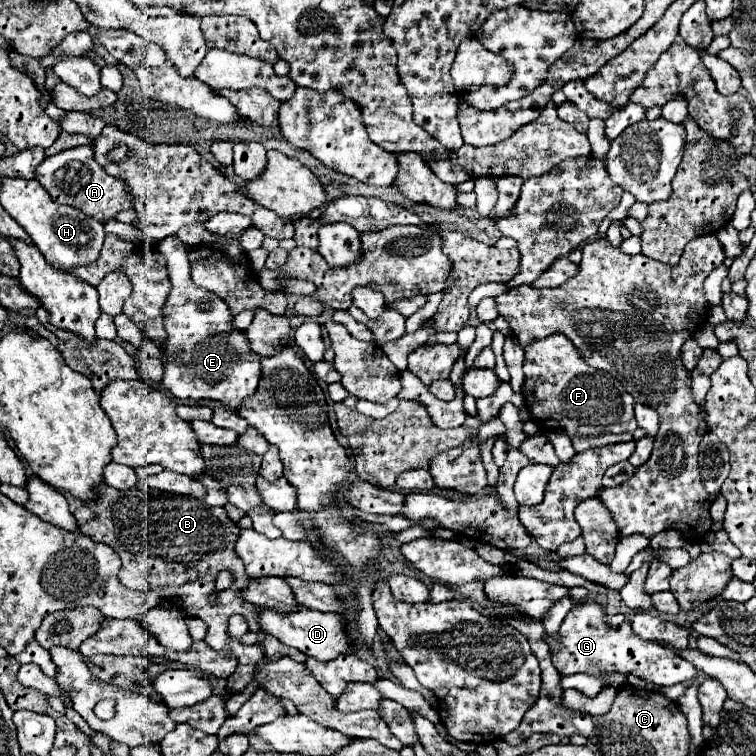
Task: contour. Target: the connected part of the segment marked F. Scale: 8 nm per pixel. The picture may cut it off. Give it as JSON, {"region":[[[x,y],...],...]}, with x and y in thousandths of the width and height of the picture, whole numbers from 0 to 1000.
{"region":[[[730,442],[693,458],[693,497],[690,524],[704,553],[741,558],[735,563],[754,579],[759,574],[791,577],[802,571],[839,571],[844,566],[839,526],[812,497],[772,481],[762,458],[743,442]]]}

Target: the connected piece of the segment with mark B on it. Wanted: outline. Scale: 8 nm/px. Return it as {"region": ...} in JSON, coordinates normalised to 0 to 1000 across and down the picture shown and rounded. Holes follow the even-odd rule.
{"region":[[[138,640],[132,646],[132,651],[135,651],[132,661],[119,664],[119,667],[108,667],[108,661],[103,661],[95,653],[85,653],[85,656],[87,656],[90,667],[93,667],[93,677],[103,688],[106,701],[114,709],[119,709],[122,714],[143,720],[159,735],[159,741],[161,741],[159,772],[164,772],[172,780],[188,780],[188,783],[209,780],[209,783],[214,783],[228,802],[233,802],[235,807],[246,810],[249,815],[267,817],[275,825],[275,839],[272,839],[270,847],[283,860],[312,865],[317,878],[341,878],[344,870],[349,868],[347,854],[323,854],[317,847],[307,847],[302,841],[302,817],[307,812],[325,815],[331,828],[344,828],[344,825],[339,820],[339,802],[328,799],[317,788],[317,783],[328,775],[328,759],[323,757],[320,741],[310,730],[310,720],[312,720],[312,709],[315,709],[317,698],[302,685],[299,675],[275,669],[265,659],[222,653],[222,651],[206,651],[201,646],[188,648],[188,646],[177,643],[172,648],[153,648],[153,646]],[[291,754],[304,754],[312,762],[307,778],[302,778],[302,791],[283,788],[283,786],[294,786],[294,780],[286,780],[286,775],[283,775],[283,765],[286,765],[286,759]]]}

